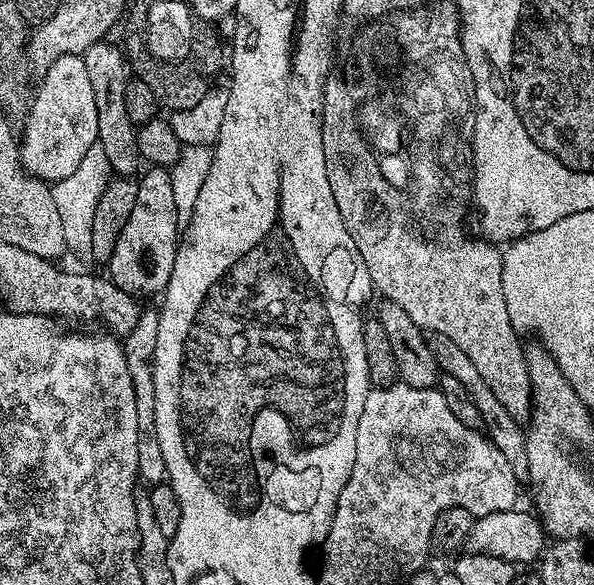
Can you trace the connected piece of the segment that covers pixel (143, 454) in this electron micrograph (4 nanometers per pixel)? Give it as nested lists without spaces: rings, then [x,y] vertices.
[[[156,308],[145,309],[139,315],[135,327],[124,334],[123,344],[127,359],[127,375],[131,375],[135,387],[135,419],[139,423],[139,455],[137,475],[146,486],[160,485],[167,477],[167,463],[163,459],[163,447],[159,447],[159,435],[155,431],[155,379],[153,378],[153,356],[155,343],[159,339],[159,312]]]

